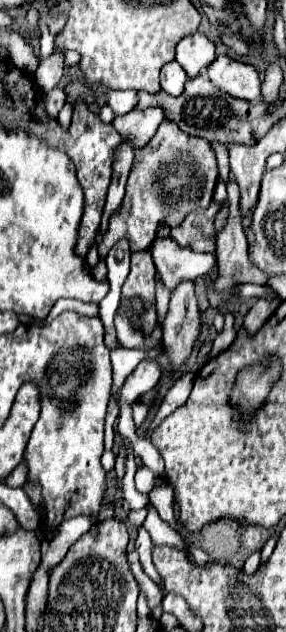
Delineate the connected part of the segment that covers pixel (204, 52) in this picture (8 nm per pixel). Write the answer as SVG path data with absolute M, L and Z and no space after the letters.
M199 32L183 38L177 44L175 60L183 66L189 78L199 76L201 70L205 70L213 62L213 58L215 58L215 44Z

